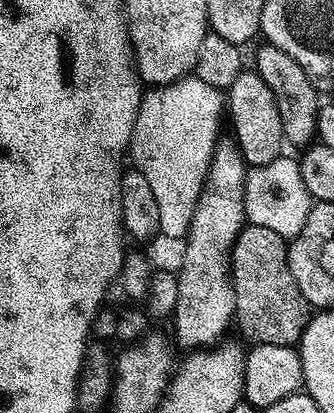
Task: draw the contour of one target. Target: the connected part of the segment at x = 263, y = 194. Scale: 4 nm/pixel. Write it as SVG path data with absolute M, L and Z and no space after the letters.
M281 155L265 165L253 165L246 175L244 188L244 215L247 224L267 227L270 231L291 239L306 227L314 202L306 183L302 183L300 162L295 156Z

